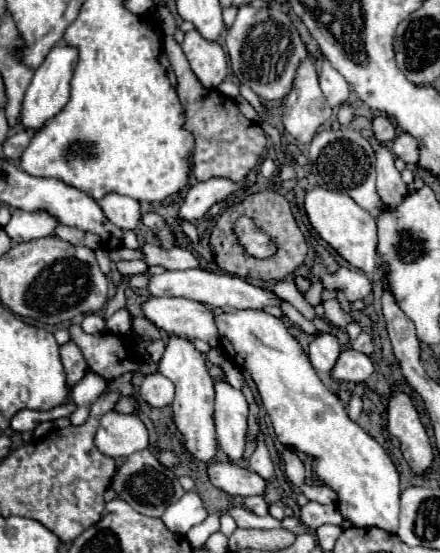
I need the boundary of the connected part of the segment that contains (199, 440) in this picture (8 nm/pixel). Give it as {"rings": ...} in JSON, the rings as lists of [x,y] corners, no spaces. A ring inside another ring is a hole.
{"rings":[[[170,337],[164,349],[164,355],[158,361],[158,371],[176,385],[176,397],[172,403],[172,411],[174,411],[174,423],[184,435],[186,449],[196,459],[208,463],[216,453],[216,435],[214,435],[214,421],[212,421],[214,379],[208,373],[204,355],[196,349],[196,345],[190,339]]]}

